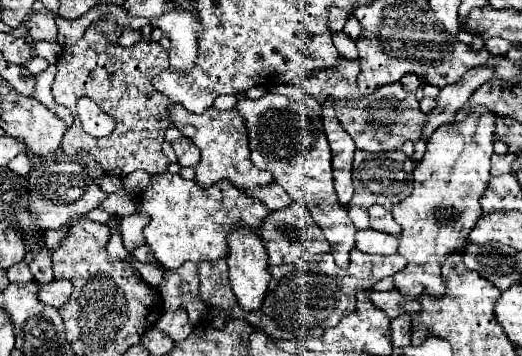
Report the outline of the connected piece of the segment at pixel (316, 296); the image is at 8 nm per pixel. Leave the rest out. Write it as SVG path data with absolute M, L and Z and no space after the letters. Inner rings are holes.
M353 249L347 269L337 267L331 253L317 255L317 261L297 261L291 265L269 267L271 283L261 311L281 329L291 331L299 339L321 337L329 327L335 327L345 315L355 311L355 295L359 291L369 291L377 281L403 271L406 265L407 261L399 253L367 255Z

